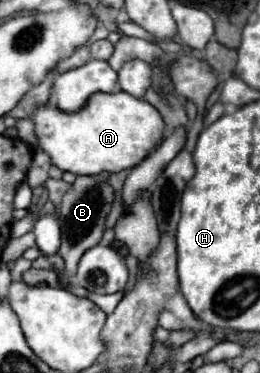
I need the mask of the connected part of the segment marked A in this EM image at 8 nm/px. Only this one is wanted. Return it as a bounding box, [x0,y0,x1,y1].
[32,91,164,175]

